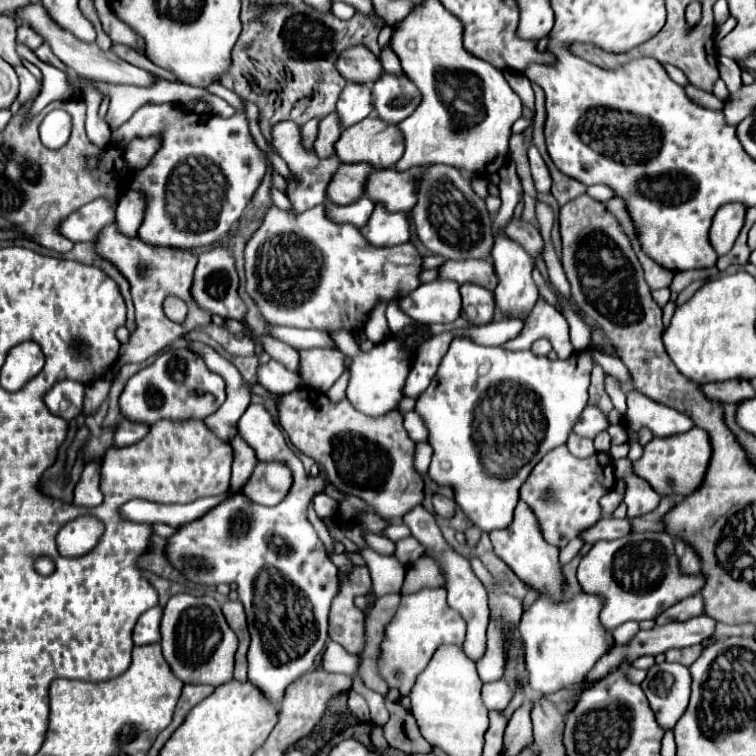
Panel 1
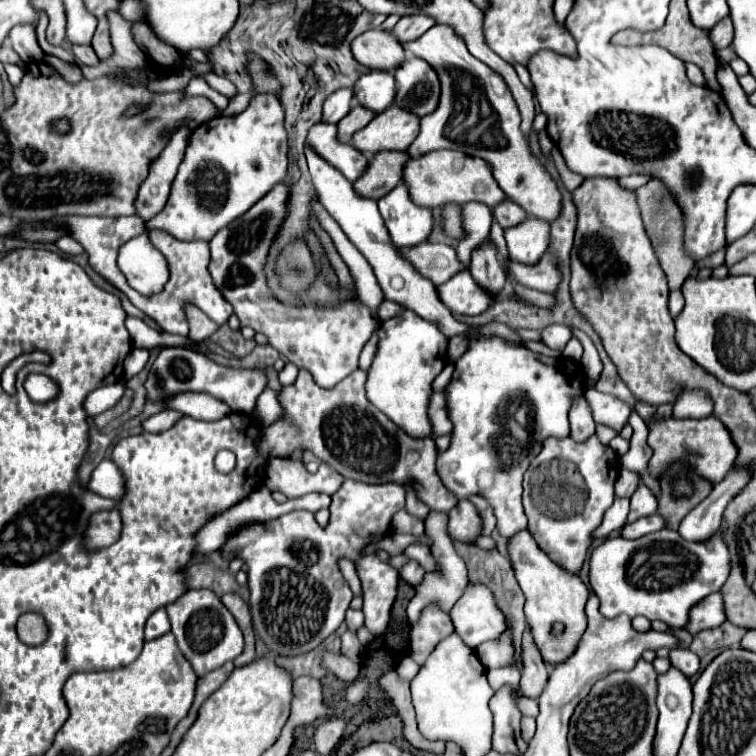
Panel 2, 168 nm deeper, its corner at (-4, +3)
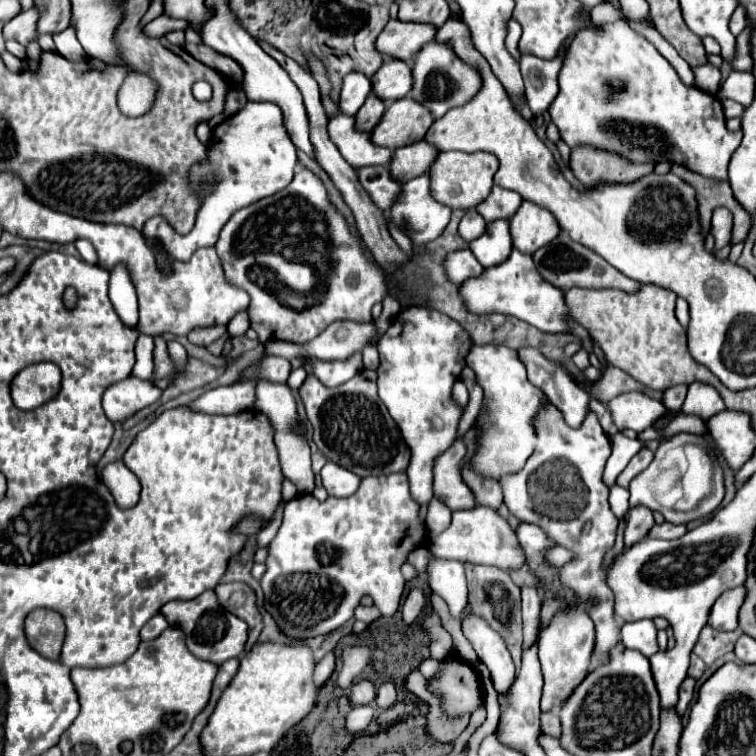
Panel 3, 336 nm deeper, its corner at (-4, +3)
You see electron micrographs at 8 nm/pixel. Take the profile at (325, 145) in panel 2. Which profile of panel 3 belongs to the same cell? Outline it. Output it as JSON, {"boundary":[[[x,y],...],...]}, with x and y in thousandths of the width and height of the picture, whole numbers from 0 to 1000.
{"boundary":[[[447,151],[434,161],[434,175],[437,185],[447,193],[450,204],[466,222],[476,220],[513,220],[519,212],[521,198],[505,196],[492,190],[489,175],[471,172],[471,156]]]}

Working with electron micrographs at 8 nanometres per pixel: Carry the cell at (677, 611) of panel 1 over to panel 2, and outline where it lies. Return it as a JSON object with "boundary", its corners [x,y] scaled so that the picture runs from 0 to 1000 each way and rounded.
{"boundary":[[[939,786],[913,807],[913,823],[907,825],[905,833],[910,833],[915,841],[923,839],[926,833],[934,831],[947,831],[960,820],[958,815],[958,802],[955,802],[955,788]]]}

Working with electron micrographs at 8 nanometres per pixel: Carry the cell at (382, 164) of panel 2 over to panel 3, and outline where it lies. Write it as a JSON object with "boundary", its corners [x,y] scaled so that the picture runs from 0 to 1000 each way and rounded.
{"boundary":[[[563,185],[526,196],[516,214],[516,230],[521,238],[534,243],[542,235],[561,230],[566,220],[571,220],[577,206],[579,206],[579,198],[574,198],[574,193],[569,193],[569,188]]]}

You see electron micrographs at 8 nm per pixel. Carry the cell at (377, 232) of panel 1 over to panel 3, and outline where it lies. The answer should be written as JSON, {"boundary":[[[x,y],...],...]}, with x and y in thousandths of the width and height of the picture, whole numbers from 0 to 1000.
{"boundary":[[[558,230],[558,233],[548,235],[548,238],[542,238],[532,246],[532,259],[524,267],[524,272],[519,272],[516,286],[529,302],[537,304],[542,317],[548,317],[553,325],[561,325],[561,323],[577,317],[587,307],[587,302],[595,294],[598,275],[587,272],[585,267],[577,267],[571,262],[571,257],[569,257],[569,230]]]}

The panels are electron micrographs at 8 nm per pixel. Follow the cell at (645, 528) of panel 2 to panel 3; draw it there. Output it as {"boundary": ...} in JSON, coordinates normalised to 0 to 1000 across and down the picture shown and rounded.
{"boundary":[[[878,690],[878,693],[873,693],[873,696],[865,696],[862,701],[860,701],[860,712],[876,712],[876,714],[894,714],[894,712],[899,712],[899,709],[905,709],[910,704],[910,698],[905,696],[905,693],[886,693],[886,690]]]}

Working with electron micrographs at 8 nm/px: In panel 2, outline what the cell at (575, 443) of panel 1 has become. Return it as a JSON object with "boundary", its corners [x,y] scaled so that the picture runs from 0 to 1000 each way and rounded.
{"boundary":[[[765,526],[765,532],[759,532],[754,542],[754,566],[757,566],[754,579],[759,579],[759,585],[775,585],[775,579],[786,577],[788,561],[772,526]]]}

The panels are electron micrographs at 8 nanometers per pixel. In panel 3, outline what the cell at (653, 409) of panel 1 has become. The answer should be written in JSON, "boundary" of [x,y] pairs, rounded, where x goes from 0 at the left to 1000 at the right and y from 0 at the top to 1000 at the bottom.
{"boundary":[[[915,505],[907,532],[902,537],[902,545],[907,548],[921,548],[931,556],[942,553],[944,548],[955,545],[960,537],[952,526],[952,521],[939,511],[939,508],[929,508],[929,505]]]}

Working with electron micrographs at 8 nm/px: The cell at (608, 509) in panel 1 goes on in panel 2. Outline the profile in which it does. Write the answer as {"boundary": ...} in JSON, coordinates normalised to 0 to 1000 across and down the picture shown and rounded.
{"boundary":[[[820,622],[817,627],[817,638],[815,638],[815,656],[817,659],[833,659],[841,648],[841,643],[847,640],[847,632],[841,624],[833,624],[833,622]]]}

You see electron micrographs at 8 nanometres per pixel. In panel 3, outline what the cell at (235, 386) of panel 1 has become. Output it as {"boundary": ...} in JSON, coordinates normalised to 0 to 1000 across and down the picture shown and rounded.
{"boundary":[[[156,349],[151,352],[151,357],[146,357],[146,397],[161,426],[172,434],[180,434],[183,429],[180,381],[164,349]]]}

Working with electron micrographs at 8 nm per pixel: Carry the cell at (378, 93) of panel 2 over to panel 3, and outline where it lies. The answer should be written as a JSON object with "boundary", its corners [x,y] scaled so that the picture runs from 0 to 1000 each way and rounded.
{"boundary":[[[513,77],[492,101],[492,119],[508,135],[521,135],[540,127],[542,114],[545,114],[542,85],[526,77]]]}

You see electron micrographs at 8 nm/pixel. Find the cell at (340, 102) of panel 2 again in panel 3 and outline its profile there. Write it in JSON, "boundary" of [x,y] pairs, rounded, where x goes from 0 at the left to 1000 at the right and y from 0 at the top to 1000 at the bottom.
{"boundary":[[[479,95],[458,98],[455,111],[452,111],[452,122],[450,122],[452,148],[460,153],[468,153],[489,122],[492,122],[492,108],[487,101],[481,101]]]}

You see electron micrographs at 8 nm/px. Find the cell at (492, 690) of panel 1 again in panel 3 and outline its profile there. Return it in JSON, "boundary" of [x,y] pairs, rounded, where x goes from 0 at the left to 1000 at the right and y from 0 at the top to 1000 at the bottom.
{"boundary":[[[717,942],[717,966],[720,966],[720,971],[741,976],[743,960],[741,960],[741,950],[735,942]]]}

